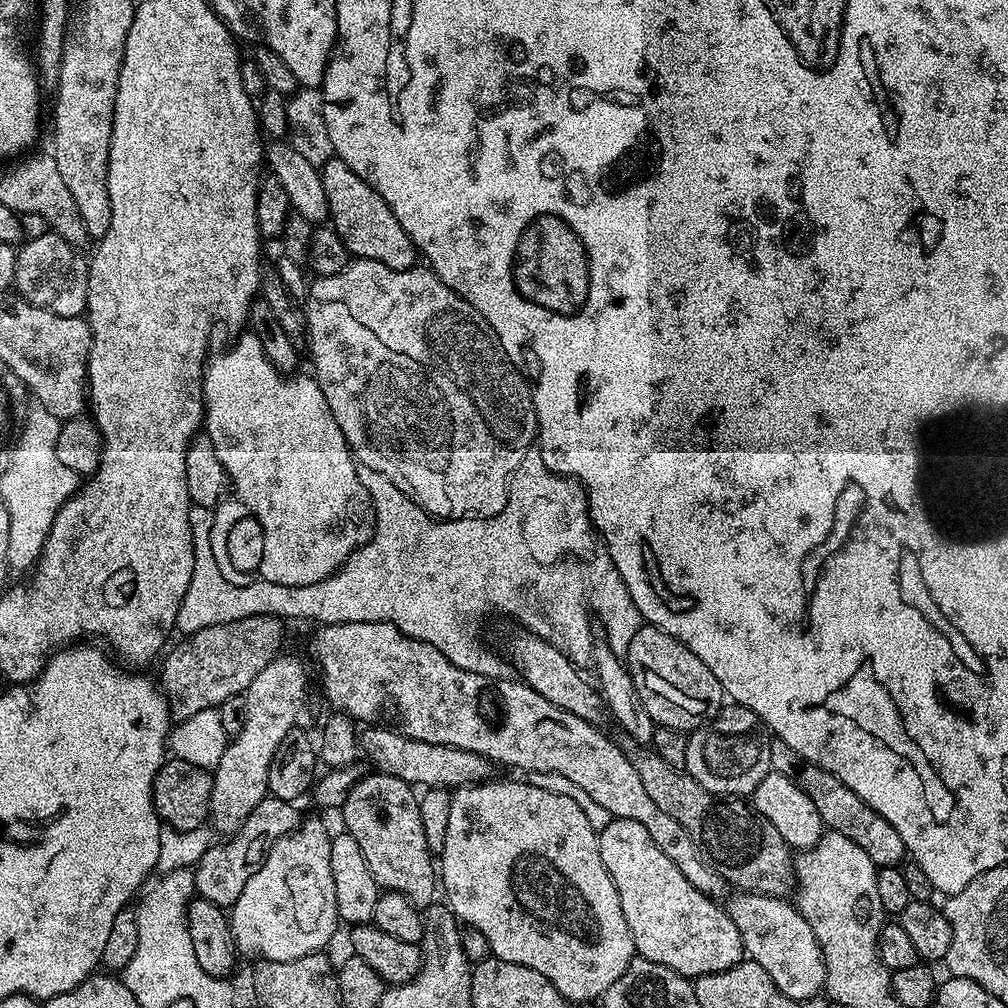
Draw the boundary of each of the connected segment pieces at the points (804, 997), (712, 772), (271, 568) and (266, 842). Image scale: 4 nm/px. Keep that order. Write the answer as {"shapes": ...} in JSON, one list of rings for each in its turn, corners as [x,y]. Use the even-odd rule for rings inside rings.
{"shapes":[[[[747,890],[735,894],[737,896],[726,904],[726,911],[734,926],[738,926],[747,959],[758,962],[758,966],[774,978],[774,986],[791,1000],[807,1002],[811,996],[821,995],[824,986],[822,950],[818,938],[814,938],[814,930],[810,930],[810,922],[802,918],[795,903],[788,901],[787,904],[787,899]]],[[[729,703],[708,723],[695,728],[688,736],[686,771],[707,792],[725,798],[748,798],[752,791],[772,771],[769,737],[760,719],[748,708]]],[[[254,334],[247,335],[233,348],[217,356],[215,353],[207,361],[203,427],[210,442],[214,442],[214,450],[218,450],[218,462],[222,462],[229,481],[234,478],[240,481],[240,490],[246,498],[250,496],[248,500],[268,500],[266,506],[260,502],[256,506],[268,533],[264,560],[266,582],[310,586],[339,572],[348,557],[372,537],[372,500],[362,482],[358,482],[357,461],[338,422],[334,422],[320,383],[311,375],[279,372],[270,358],[266,358],[260,339]]],[[[269,794],[246,817],[238,831],[231,833],[225,839],[228,840],[225,844],[219,844],[219,842],[213,843],[194,865],[194,875],[196,877],[195,891],[198,893],[199,899],[209,900],[225,910],[231,909],[232,904],[238,902],[238,894],[242,894],[242,890],[246,890],[246,882],[250,882],[250,878],[254,878],[254,874],[258,874],[258,870],[262,866],[264,859],[270,854],[274,842],[278,842],[283,836],[289,836],[295,828],[300,827],[302,815],[300,816],[300,812],[296,807],[297,805],[291,800],[283,800],[282,798]]]]}

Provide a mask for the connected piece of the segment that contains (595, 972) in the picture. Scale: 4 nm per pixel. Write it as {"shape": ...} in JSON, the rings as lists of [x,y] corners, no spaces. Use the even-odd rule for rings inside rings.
{"shape":[[[502,780],[498,784],[494,783],[469,784],[458,787],[452,792],[452,805],[444,831],[444,845],[438,853],[438,876],[442,881],[442,892],[448,895],[447,907],[451,908],[465,925],[477,928],[486,936],[489,950],[495,959],[514,962],[518,966],[530,966],[530,970],[538,970],[538,974],[549,980],[569,1002],[599,1001],[604,992],[610,990],[614,982],[618,982],[618,978],[632,963],[636,956],[636,947],[630,934],[630,926],[626,926],[626,914],[622,914],[622,902],[618,898],[618,890],[602,862],[598,832],[591,828],[589,819],[572,798],[550,790],[538,789],[529,782],[519,784],[516,780]]]}

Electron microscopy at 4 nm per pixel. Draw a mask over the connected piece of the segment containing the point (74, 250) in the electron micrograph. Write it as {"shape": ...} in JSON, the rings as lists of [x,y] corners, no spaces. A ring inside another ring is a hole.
{"shape":[[[51,230],[33,240],[25,239],[16,254],[14,288],[20,299],[59,316],[84,316],[88,307],[89,261],[80,252],[77,245]]]}

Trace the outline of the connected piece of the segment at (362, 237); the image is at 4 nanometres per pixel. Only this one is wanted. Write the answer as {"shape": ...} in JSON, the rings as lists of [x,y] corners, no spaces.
{"shape":[[[333,155],[332,159],[325,162],[319,170],[322,186],[326,190],[330,227],[338,234],[338,238],[342,238],[342,242],[353,257],[382,262],[382,266],[390,266],[390,270],[406,270],[417,263],[416,247],[413,246],[412,239],[408,237],[406,230],[402,230],[402,222],[394,218],[394,210],[390,210],[390,206],[386,206],[384,199],[366,181],[358,178],[358,174],[354,174],[354,170],[350,170],[350,166],[346,166],[346,162],[342,162],[340,156]]]}

